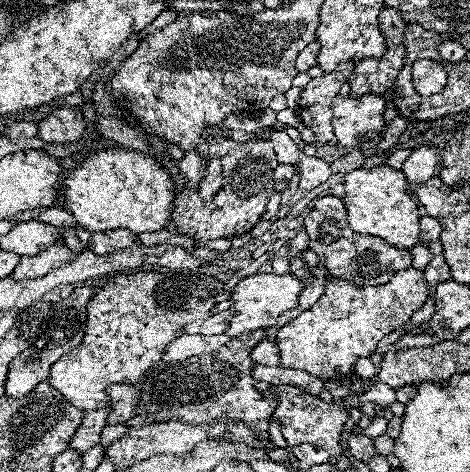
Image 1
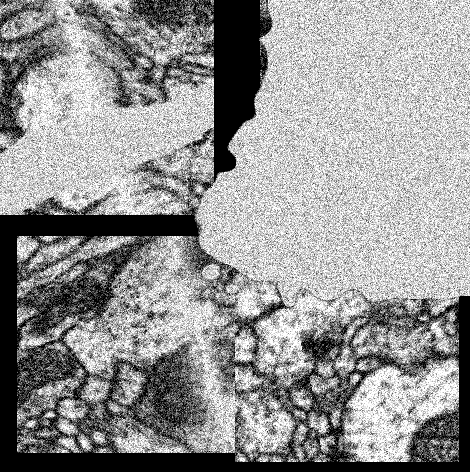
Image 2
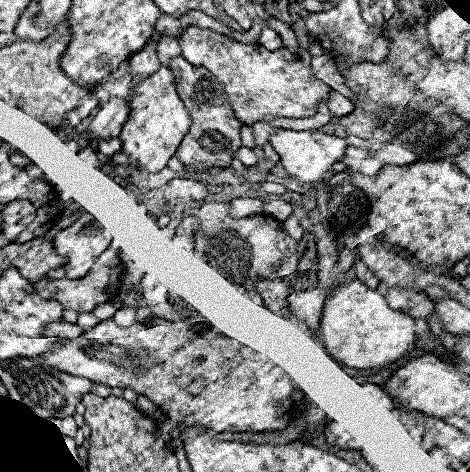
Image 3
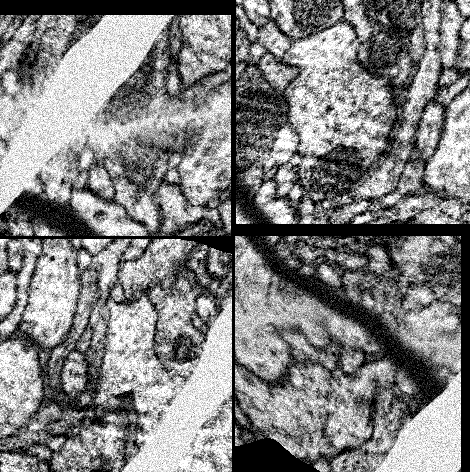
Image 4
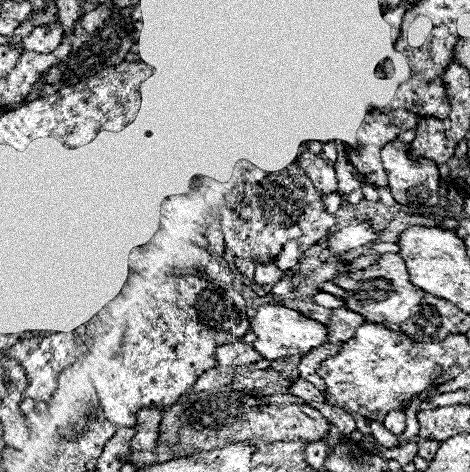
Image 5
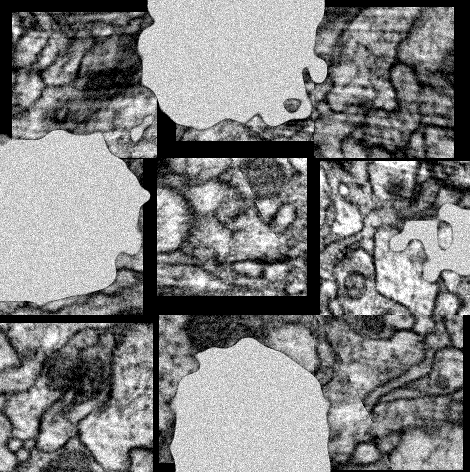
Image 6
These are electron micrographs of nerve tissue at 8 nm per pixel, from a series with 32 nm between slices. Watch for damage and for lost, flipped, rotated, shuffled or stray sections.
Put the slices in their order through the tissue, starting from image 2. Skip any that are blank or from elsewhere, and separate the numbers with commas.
2, 4, 1, 6, 3, 5

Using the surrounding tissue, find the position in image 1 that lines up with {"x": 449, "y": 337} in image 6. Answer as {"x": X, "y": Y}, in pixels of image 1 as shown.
{"x": 448, "y": 270}

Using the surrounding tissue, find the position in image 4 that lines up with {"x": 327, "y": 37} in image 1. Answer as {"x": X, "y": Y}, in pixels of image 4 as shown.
{"x": 108, "y": 215}

